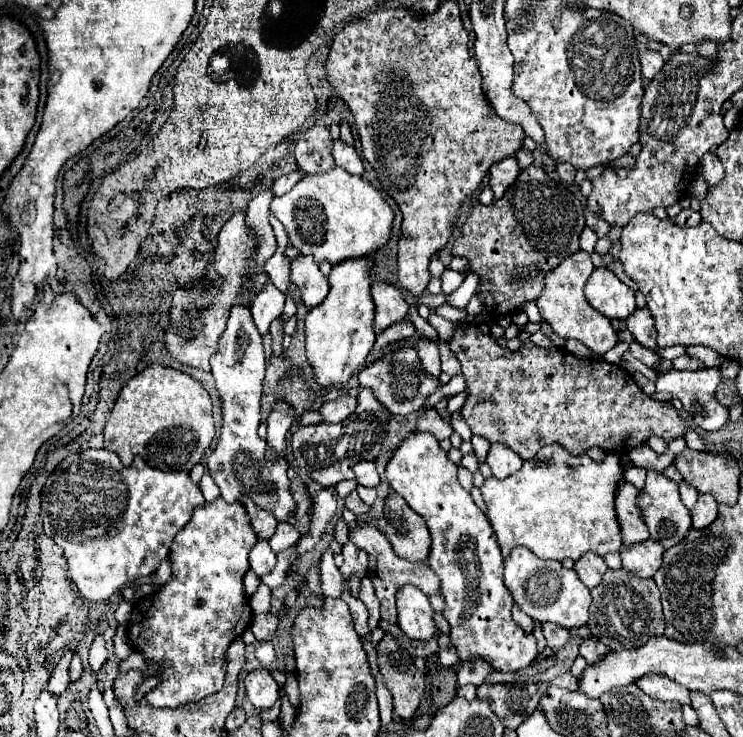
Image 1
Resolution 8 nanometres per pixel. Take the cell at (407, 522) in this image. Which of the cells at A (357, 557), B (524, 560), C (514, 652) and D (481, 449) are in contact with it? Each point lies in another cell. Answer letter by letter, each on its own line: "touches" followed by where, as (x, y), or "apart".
A: apart
B: apart
C: touches (421, 516)
D: apart

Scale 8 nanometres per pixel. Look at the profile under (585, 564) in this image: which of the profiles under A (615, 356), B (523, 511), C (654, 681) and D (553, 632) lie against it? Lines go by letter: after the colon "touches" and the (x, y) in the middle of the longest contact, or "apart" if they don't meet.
A: apart
B: touches (593, 552)
C: apart
D: apart

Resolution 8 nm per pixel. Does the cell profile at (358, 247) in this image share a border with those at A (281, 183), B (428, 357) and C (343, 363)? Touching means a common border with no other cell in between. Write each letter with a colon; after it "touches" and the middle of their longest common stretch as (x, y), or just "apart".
A: touches (293, 186)
B: apart
C: touches (353, 257)

